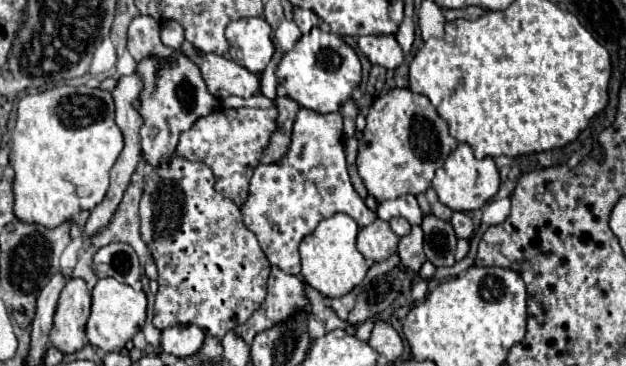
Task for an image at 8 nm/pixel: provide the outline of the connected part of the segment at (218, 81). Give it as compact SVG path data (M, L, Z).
M184 41L180 49L202 69L202 77L206 77L206 85L210 93L214 93L214 97L218 99L224 99L230 95L252 97L254 93L258 93L260 89L258 75L250 73L248 69L234 63L232 59L214 55L214 53L204 53L200 57L188 41Z

